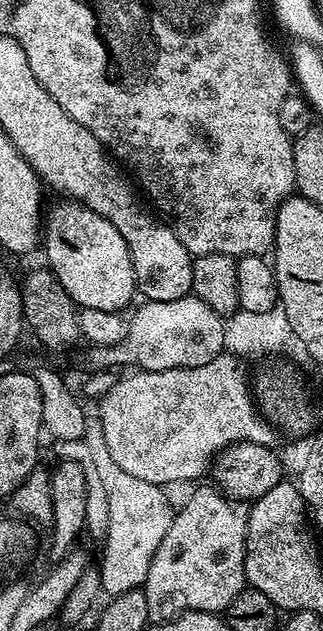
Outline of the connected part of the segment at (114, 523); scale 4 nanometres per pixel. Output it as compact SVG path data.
M98 414L87 415L82 441L106 493L107 530L102 538L102 558L98 561L101 591L109 597L116 597L143 585L154 551L170 530L175 509L161 485L135 478L134 474L127 473L118 465L107 449L102 420Z

